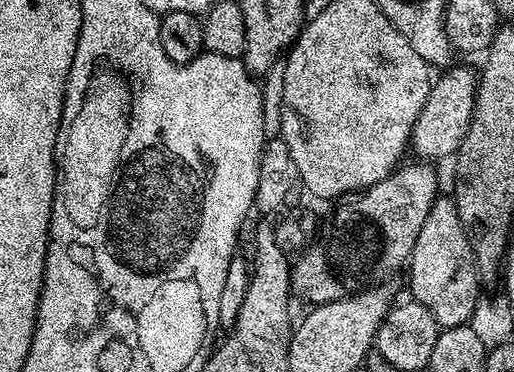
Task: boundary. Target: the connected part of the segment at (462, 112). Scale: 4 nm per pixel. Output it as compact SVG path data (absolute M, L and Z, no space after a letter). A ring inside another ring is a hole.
M454 65L439 75L442 76L431 82L430 95L424 101L424 109L420 109L420 117L410 135L409 146L422 161L449 160L457 156L458 146L464 141L464 133L468 133L468 125L472 121L474 98L478 92L478 75L466 67Z

